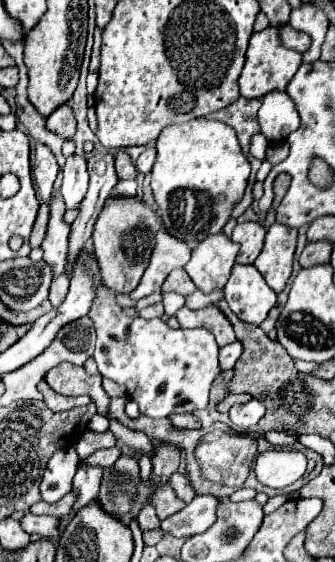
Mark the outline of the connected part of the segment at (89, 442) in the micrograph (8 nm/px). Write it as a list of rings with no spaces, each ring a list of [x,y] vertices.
[[[84,431],[82,437],[78,439],[78,443],[74,445],[76,453],[80,459],[86,459],[88,455],[92,455],[98,449],[106,449],[106,447],[114,447],[116,445],[116,437],[106,431],[106,433],[94,433],[94,431]]]

